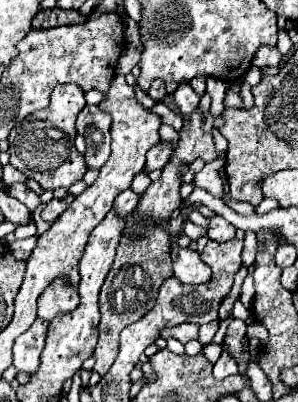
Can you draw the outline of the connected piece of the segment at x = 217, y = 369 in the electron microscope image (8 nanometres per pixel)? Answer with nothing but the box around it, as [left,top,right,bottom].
[213,344,237,380]

